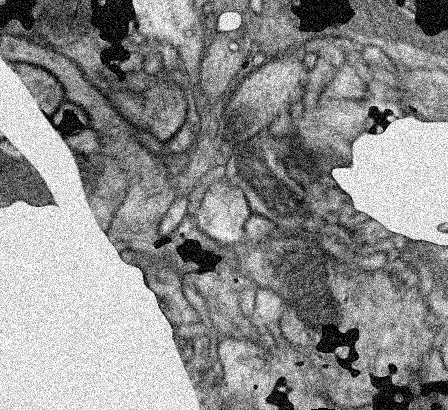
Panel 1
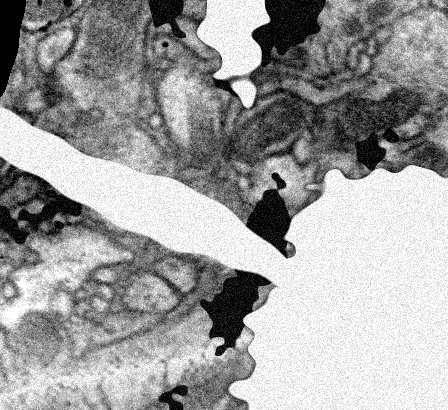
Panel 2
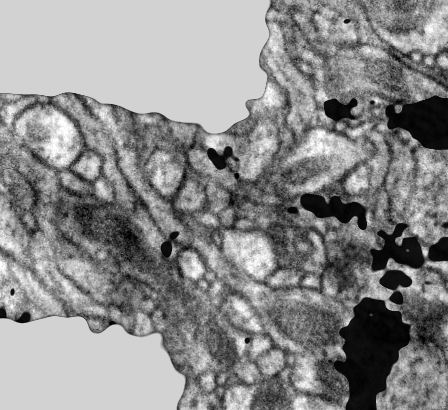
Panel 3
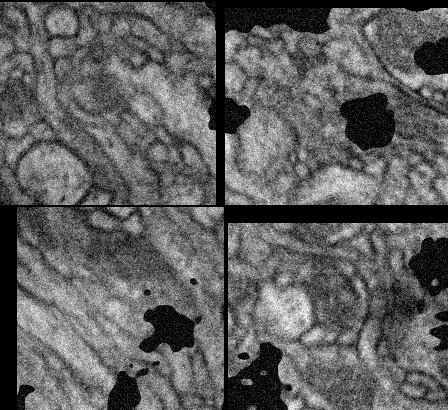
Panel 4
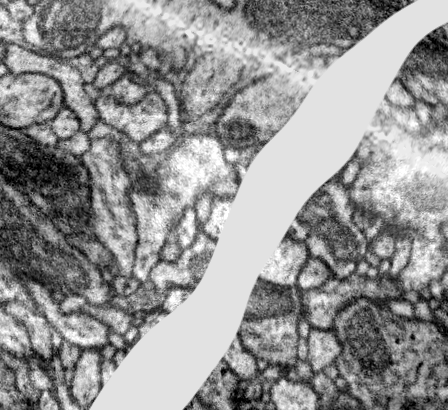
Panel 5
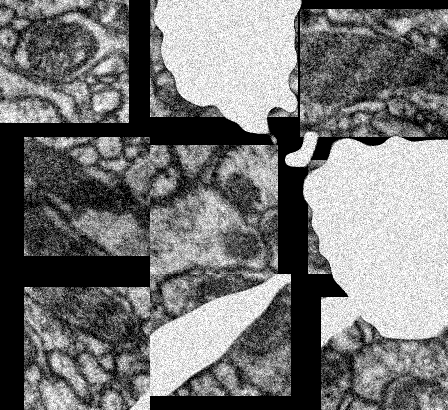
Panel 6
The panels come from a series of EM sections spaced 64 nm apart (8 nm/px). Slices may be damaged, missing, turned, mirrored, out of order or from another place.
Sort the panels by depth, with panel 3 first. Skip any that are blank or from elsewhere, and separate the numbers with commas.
3, 4, 2, 1, 5, 6

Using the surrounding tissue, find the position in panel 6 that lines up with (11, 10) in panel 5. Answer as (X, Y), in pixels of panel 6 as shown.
(6, 35)

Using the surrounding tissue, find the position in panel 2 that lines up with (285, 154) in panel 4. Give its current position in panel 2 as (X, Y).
(140, 130)

